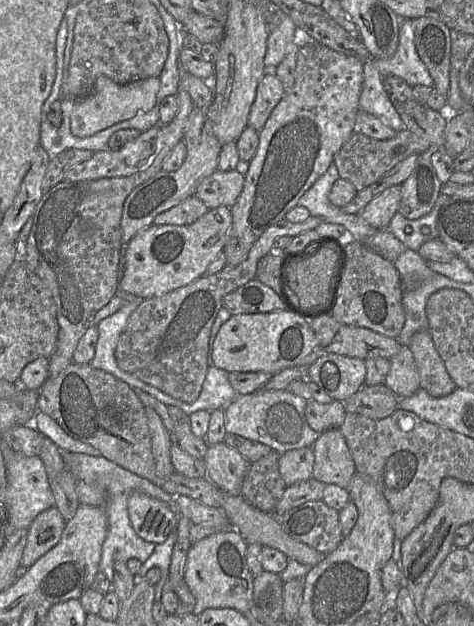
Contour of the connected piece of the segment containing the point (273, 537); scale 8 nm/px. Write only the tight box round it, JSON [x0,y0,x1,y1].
[222,494,326,567]

